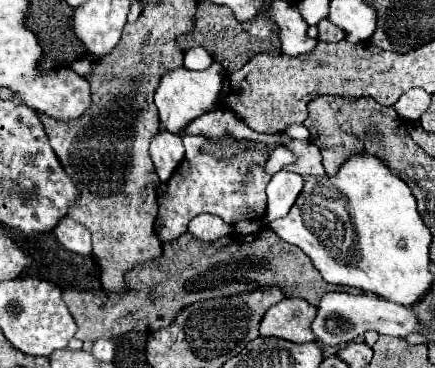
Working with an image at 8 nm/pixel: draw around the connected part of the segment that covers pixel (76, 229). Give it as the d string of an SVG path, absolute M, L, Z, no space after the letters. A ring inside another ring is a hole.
M63 217L59 225L55 227L57 239L73 253L79 255L91 255L91 233L85 225L73 221L71 217Z

